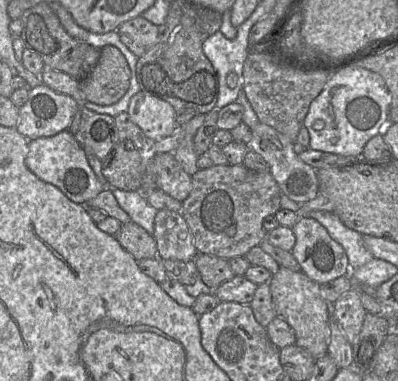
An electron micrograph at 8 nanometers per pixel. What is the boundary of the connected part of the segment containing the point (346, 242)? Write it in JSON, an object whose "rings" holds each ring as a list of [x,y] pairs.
{"rings":[[[312,211],[307,216],[318,221],[331,238],[341,245],[347,255],[350,269],[356,269],[374,258],[364,245],[363,234],[345,226],[335,213]]]}

